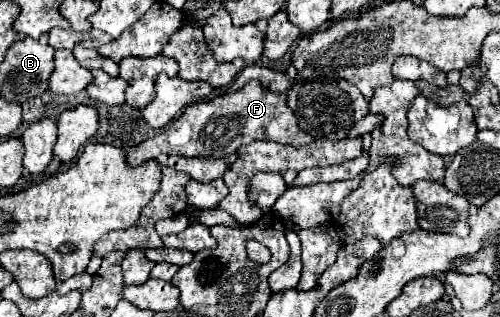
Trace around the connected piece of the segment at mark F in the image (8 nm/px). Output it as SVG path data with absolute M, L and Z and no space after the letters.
M250 80L244 88L236 92L222 94L208 102L194 102L186 112L170 124L170 130L138 144L136 150L128 152L128 162L140 166L148 160L162 160L166 156L202 156L202 158L224 158L236 154L236 150L254 140L272 140L282 144L308 144L314 138L306 132L300 132L298 120L288 106L288 96L270 92L260 86L258 80Z

